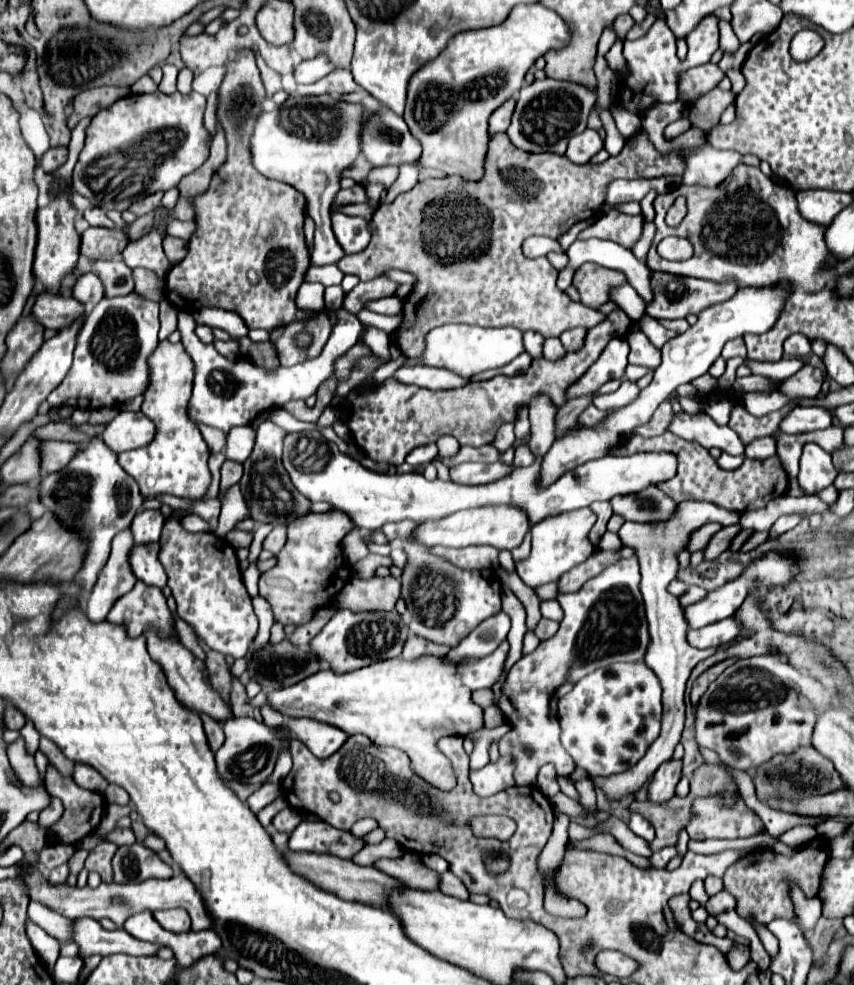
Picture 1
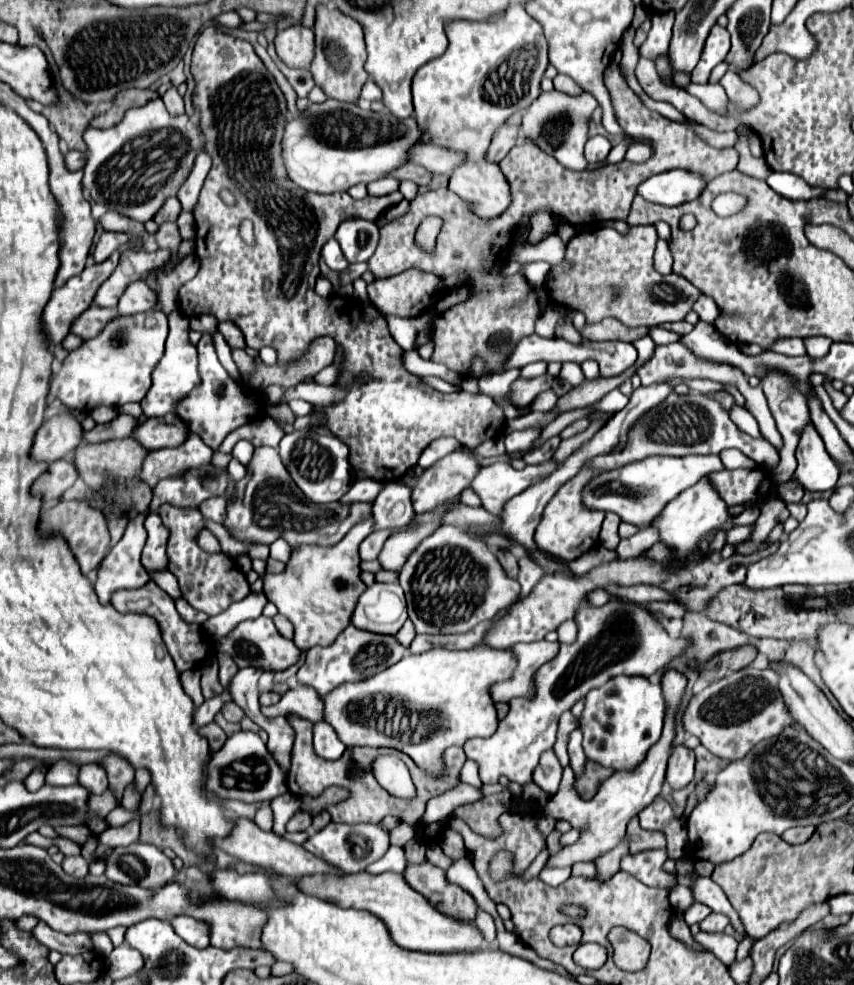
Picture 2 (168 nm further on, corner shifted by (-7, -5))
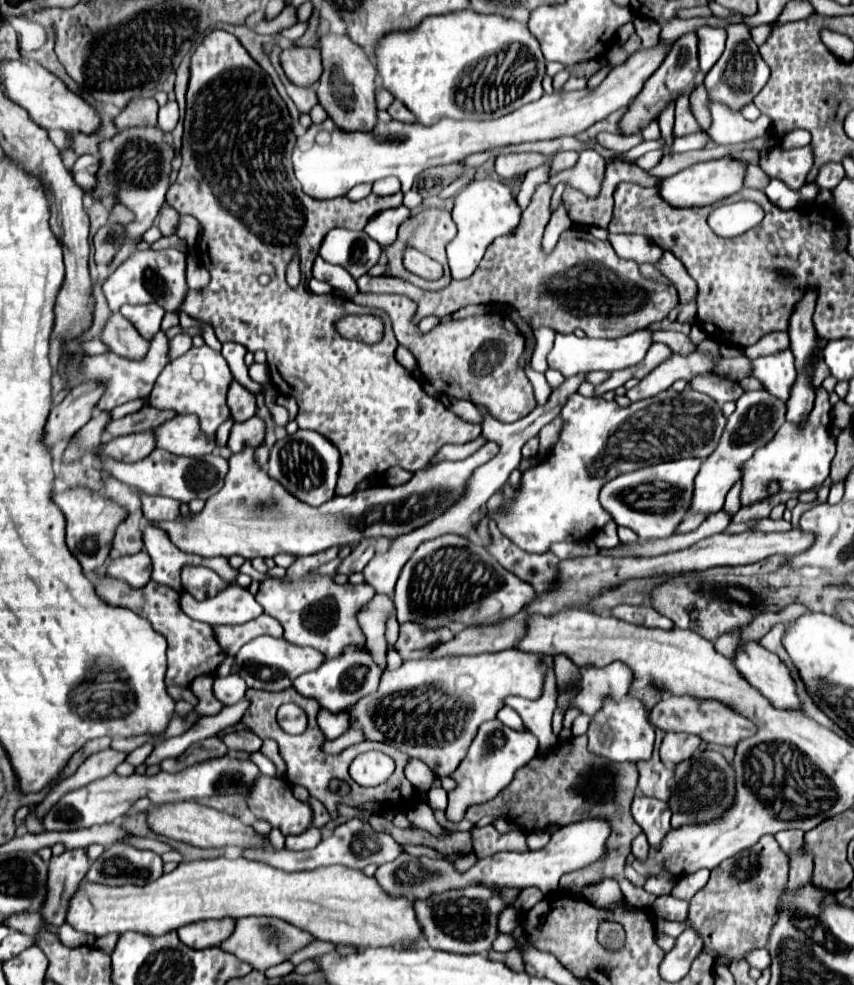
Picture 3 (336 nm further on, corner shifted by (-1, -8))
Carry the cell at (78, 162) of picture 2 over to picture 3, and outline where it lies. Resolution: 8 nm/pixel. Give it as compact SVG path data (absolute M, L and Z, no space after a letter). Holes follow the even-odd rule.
M80 155L78 161L74 163L72 171L86 171L90 175L96 175L98 167L100 167L100 157L98 155Z

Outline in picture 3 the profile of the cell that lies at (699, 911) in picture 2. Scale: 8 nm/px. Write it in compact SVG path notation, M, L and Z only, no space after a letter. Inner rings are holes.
M662 895L654 901L654 913L662 919L668 919L668 921L686 921L686 915L688 915L688 901L680 901L680 899L674 899L672 895Z

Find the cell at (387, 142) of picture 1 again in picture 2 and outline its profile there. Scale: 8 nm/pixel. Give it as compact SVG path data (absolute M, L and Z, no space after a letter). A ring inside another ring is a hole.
M418 140L418 144L414 144L414 148L410 148L408 162L424 166L430 172L442 174L442 172L450 172L452 168L456 168L460 158L462 158L460 154L454 154L450 150L444 150L444 148Z

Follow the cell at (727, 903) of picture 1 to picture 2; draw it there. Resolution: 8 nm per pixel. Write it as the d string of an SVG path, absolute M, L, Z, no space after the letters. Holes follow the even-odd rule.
M710 914L708 918L704 918L700 922L700 928L706 930L706 932L712 932L712 930L724 930L726 926L730 924L730 918L728 916L722 916L722 914Z

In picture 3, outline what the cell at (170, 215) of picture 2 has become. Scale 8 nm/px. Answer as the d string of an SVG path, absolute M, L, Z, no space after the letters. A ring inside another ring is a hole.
M164 205L160 217L158 217L158 229L162 231L162 235L174 235L178 229L178 221L180 215L176 209L172 209L170 205Z

